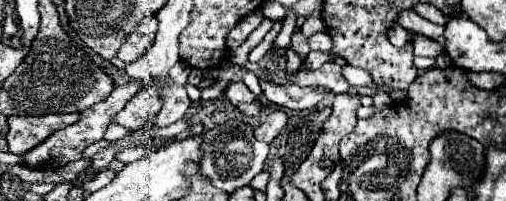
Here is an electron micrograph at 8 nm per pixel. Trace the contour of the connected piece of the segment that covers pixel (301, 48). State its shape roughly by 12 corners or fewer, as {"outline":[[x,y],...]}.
{"outline":[[306,17],[296,21],[297,33],[291,37],[291,47],[302,60],[299,70],[306,70],[305,58],[311,51],[301,33]]}

